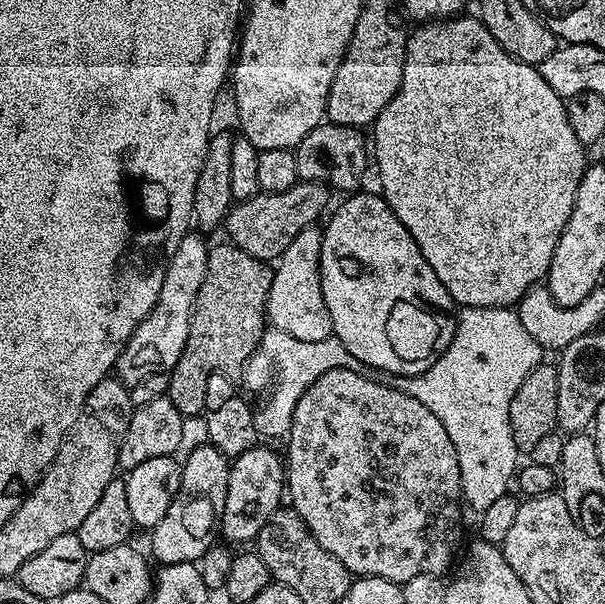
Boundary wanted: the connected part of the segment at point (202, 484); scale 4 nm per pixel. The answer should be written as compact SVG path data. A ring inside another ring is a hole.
M200 446L191 454L184 455L181 467L179 492L167 508L167 516L151 528L153 534L153 554L161 566L200 563L204 554L215 545L219 538L223 520L223 504L227 504L227 480L229 479L230 459L211 446Z

